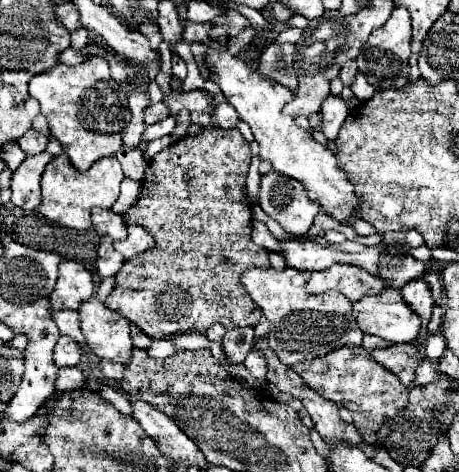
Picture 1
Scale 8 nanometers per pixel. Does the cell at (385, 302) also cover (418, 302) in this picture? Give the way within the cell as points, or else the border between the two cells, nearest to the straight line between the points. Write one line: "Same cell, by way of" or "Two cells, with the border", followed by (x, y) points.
Two cells, with the border (400, 290), (401, 298), (404, 298), (407, 306), (417, 313), (422, 322), (421, 333), (412, 343)

